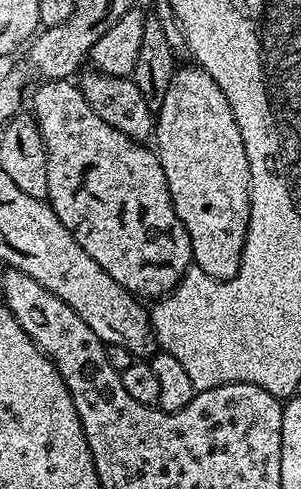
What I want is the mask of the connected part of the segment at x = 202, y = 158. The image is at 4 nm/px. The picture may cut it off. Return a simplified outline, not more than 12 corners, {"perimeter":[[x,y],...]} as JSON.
{"perimeter":[[173,73],[154,150],[193,264],[238,273],[250,165],[226,93]]}

